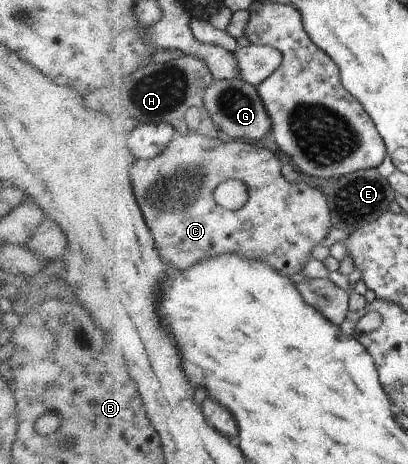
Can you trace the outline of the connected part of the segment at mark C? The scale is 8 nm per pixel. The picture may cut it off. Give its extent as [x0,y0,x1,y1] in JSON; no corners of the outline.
[132,132,335,276]

